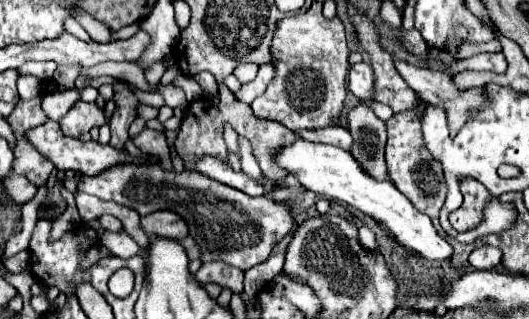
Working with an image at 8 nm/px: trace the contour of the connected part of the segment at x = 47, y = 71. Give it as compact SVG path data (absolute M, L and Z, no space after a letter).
M49 61L49 63L25 63L25 65L17 67L17 73L19 75L35 75L39 79L51 79L55 69L57 69L57 65L53 61Z

